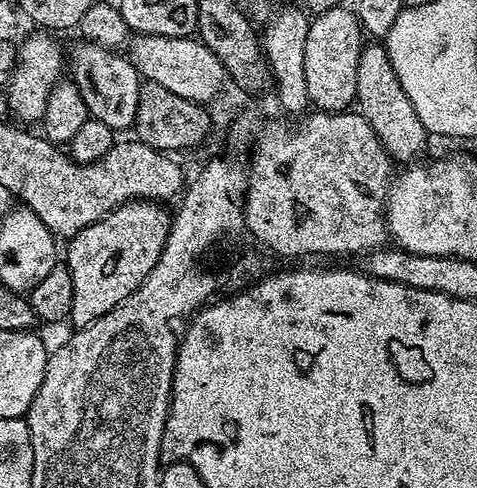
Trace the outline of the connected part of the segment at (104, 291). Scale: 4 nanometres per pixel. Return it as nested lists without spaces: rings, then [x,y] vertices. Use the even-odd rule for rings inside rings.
[[[129,201],[69,238],[64,264],[72,275],[69,320],[74,321],[75,330],[92,324],[100,315],[108,315],[112,307],[128,299],[148,279],[168,239],[172,217],[166,209],[165,204],[157,201]]]

